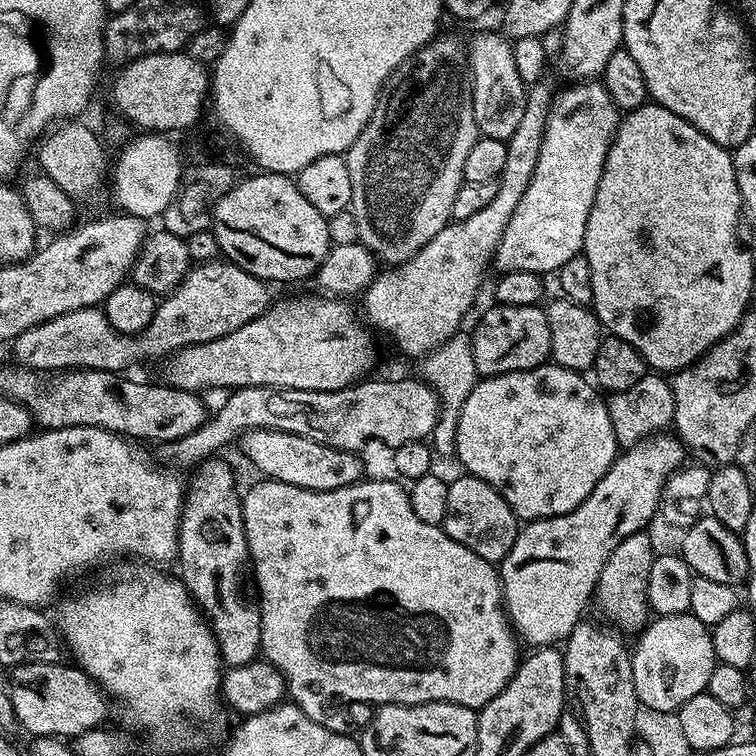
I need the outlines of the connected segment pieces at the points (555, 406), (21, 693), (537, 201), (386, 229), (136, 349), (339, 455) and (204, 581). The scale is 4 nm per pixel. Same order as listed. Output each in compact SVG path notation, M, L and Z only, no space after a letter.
M545 362L525 372L477 379L470 398L466 398L458 414L455 459L460 460L464 467L461 469L467 475L482 478L482 482L494 486L520 522L549 520L586 502L590 490L602 482L617 455L616 435L605 397L587 375L555 362Z
M71 663L23 664L11 669L12 701L17 725L28 731L29 737L58 736L73 738L84 731L101 727L108 716L109 697L99 684Z
M572 82L552 97L552 107L548 110L546 130L542 138L542 154L538 154L538 166L534 166L534 178L518 202L518 210L510 218L506 230L496 247L494 264L500 272L530 270L541 274L555 274L562 262L581 255L586 234L586 222L594 206L594 194L598 194L598 182L606 162L606 154L612 145L622 116L614 106L610 94L600 82Z
M437 35L436 39L431 40L426 46L422 46L416 51L416 55L410 59L402 61L392 73L386 91L381 95L376 104L376 109L371 118L366 122L362 134L354 138L354 142L346 153L348 169L350 170L350 190L352 191L352 202L350 211L358 222L358 238L360 243L376 257L377 261L384 266L395 266L405 264L438 230L442 230L451 220L454 210L454 197L458 195L458 190L464 185L464 171L466 170L466 157L470 154L470 149L478 138L478 131L475 122L474 106L472 105L472 89L470 87L469 73L466 71L466 44L456 36Z
M223 258L205 260L189 267L180 285L157 303L154 318L150 318L150 326L146 326L146 330L137 332L135 336L114 330L114 326L110 326L106 314L99 307L83 308L77 312L67 312L58 318L50 318L18 334L10 344L13 356L11 359L17 365L32 368L34 371L92 369L120 374L125 371L123 368L128 368L139 360L152 360L155 356L164 358L179 349L217 340L238 330L238 326L246 326L246 322L258 318L273 303L274 297L268 293L268 288L269 285L265 281Z
M250 428L239 437L239 444L245 458L261 472L261 477L306 490L338 490L359 484L365 475L364 464L357 453L338 450L334 446L322 446L322 442L314 442L314 438L302 438L282 430Z
M209 458L195 469L196 477L187 485L184 509L180 512L180 564L179 579L183 580L186 590L196 601L197 608L204 613L204 619L212 630L212 636L220 651L221 661L228 668L248 664L261 655L260 651L260 610L255 603L248 604L240 589L240 571L245 571L249 563L248 539L242 518L242 496L236 493L236 478L231 468L220 458Z

